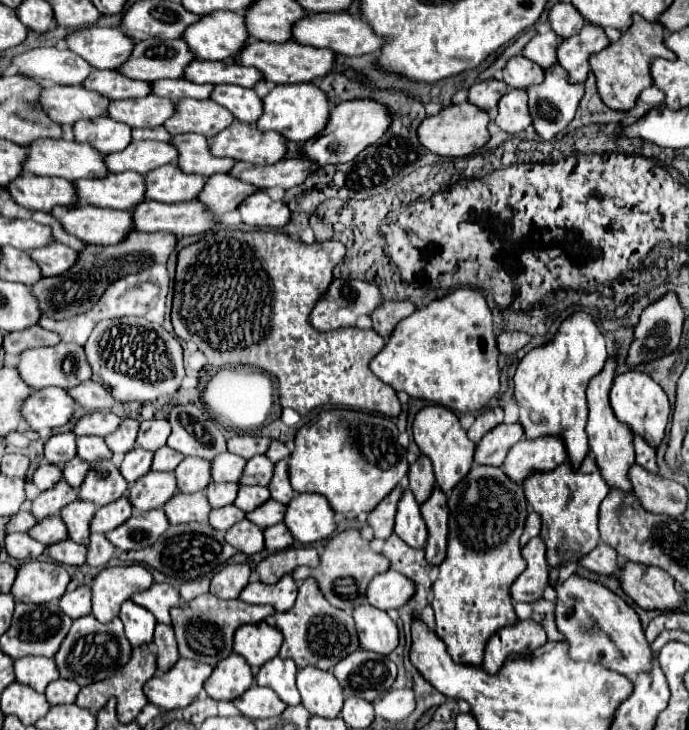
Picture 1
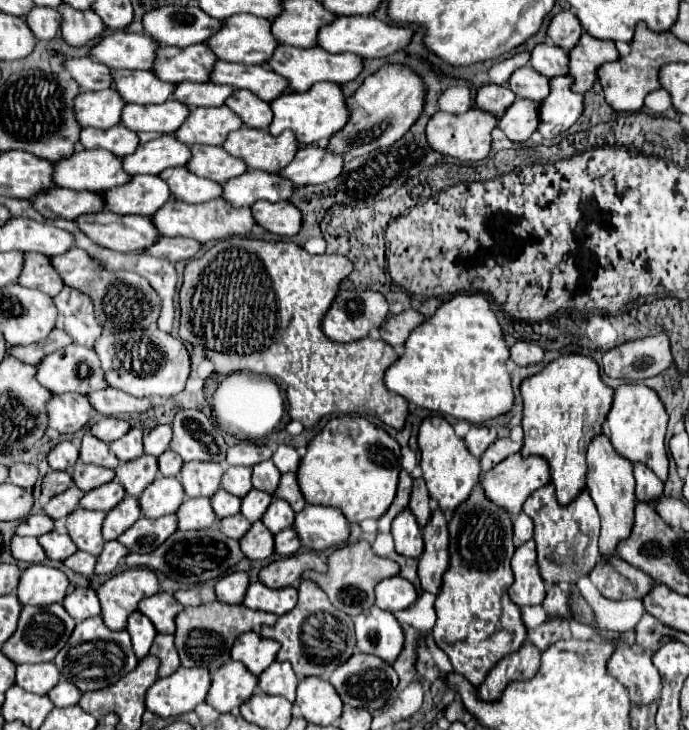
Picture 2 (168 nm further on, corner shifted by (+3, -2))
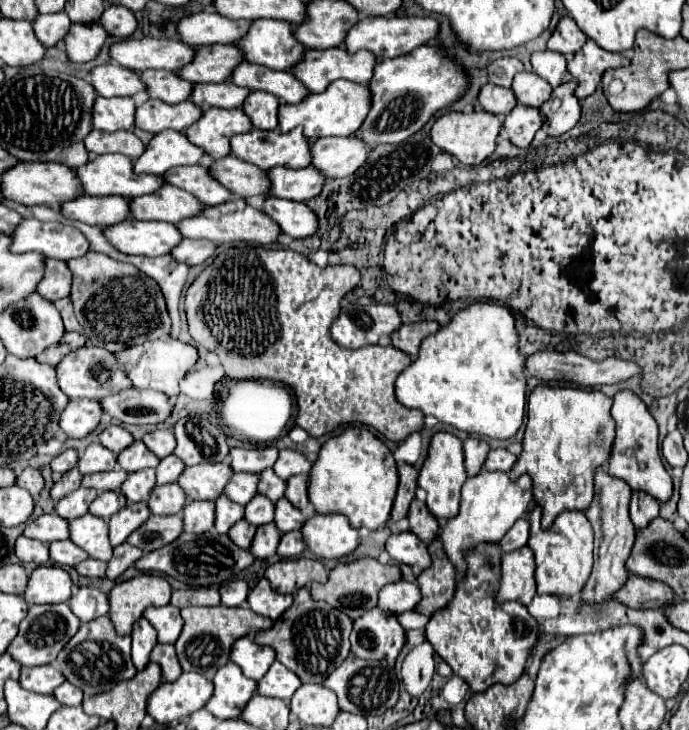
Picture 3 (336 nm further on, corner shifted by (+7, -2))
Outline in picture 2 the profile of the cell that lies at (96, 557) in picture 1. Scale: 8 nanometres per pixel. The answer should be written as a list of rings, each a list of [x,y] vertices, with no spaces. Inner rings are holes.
[[[106,542],[102,554],[98,556],[98,564],[96,564],[96,574],[98,576],[106,576],[110,572],[116,570],[116,566],[120,564],[120,560],[124,560],[128,554],[128,548],[122,546],[120,542]]]

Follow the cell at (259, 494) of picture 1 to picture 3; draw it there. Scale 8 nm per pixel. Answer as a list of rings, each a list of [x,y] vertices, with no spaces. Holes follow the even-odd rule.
[[[256,494],[256,498],[252,498],[252,502],[248,502],[244,518],[254,526],[268,524],[274,518],[274,504],[268,498]]]

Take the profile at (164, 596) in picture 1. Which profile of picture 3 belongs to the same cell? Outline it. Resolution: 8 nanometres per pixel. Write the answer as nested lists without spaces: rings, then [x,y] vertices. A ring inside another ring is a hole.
[[[168,604],[168,606],[152,606],[144,610],[144,618],[156,628],[158,642],[162,644],[174,644],[180,630],[182,630],[182,616],[180,608]]]

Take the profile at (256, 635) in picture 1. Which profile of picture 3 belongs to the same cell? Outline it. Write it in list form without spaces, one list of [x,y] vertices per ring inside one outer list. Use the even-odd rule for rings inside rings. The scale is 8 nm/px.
[[[244,636],[234,642],[230,660],[242,668],[244,676],[258,682],[274,662],[274,650],[270,646],[256,644],[250,636]]]

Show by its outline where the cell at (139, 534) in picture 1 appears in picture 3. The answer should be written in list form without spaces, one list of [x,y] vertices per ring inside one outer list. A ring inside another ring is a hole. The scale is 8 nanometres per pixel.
[[[172,514],[172,516],[150,516],[148,522],[144,522],[144,526],[136,528],[132,536],[128,536],[128,544],[140,548],[144,554],[158,550],[166,544],[170,544],[172,540],[176,540],[182,534],[182,514]]]

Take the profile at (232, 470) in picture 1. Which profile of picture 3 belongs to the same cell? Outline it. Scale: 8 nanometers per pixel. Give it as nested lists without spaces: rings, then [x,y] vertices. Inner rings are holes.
[[[232,474],[228,486],[224,488],[224,494],[236,504],[248,504],[256,494],[256,484],[258,474]]]

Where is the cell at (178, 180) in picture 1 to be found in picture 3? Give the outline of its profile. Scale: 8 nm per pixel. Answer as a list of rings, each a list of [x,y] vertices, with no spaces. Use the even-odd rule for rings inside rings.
[[[200,164],[176,166],[172,170],[166,170],[164,182],[172,184],[180,190],[188,190],[190,194],[196,194],[196,198],[200,198],[200,202],[204,202],[208,206],[216,206],[216,204],[230,200],[230,190],[226,190],[220,182],[216,182],[208,174],[208,170]]]

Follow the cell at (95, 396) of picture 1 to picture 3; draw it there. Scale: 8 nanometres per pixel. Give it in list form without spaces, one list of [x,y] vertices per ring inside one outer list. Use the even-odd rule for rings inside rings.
[[[128,388],[120,394],[102,398],[100,406],[122,424],[158,424],[172,412],[172,404],[166,394],[138,388]]]

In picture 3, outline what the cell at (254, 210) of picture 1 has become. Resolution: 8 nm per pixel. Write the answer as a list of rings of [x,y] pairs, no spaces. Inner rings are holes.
[[[266,198],[262,212],[268,214],[280,230],[292,238],[306,238],[316,232],[316,214],[304,202]]]

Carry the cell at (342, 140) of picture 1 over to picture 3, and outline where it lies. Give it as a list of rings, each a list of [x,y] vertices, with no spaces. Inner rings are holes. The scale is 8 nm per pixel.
[[[424,44],[416,50],[412,50],[410,54],[386,58],[382,62],[378,62],[368,88],[372,94],[370,96],[370,112],[368,112],[366,120],[362,122],[360,130],[356,130],[356,138],[368,142],[368,146],[374,148],[378,144],[398,144],[398,142],[406,140],[408,136],[412,136],[414,132],[418,132],[438,110],[446,108],[448,104],[452,104],[456,98],[460,98],[464,94],[466,76],[462,72],[462,68],[452,58],[448,58],[440,48]]]

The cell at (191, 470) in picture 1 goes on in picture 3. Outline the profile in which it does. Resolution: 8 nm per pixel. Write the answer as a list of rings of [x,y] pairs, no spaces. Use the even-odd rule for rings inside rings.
[[[226,462],[196,464],[184,468],[184,472],[178,478],[178,484],[186,492],[188,500],[214,500],[222,494],[230,476],[232,468]]]

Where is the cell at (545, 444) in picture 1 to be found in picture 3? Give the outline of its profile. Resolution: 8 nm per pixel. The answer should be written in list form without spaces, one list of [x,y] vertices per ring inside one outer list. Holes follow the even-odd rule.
[[[482,470],[480,474],[468,478],[462,486],[460,514],[452,518],[440,534],[446,554],[456,566],[456,570],[460,574],[466,570],[466,564],[462,558],[464,550],[472,548],[478,542],[500,542],[500,538],[508,532],[508,528],[528,512],[532,498],[534,498],[532,478],[528,478],[528,474],[524,474],[524,478],[518,478],[516,482],[512,482],[508,474],[488,472],[488,470]]]

